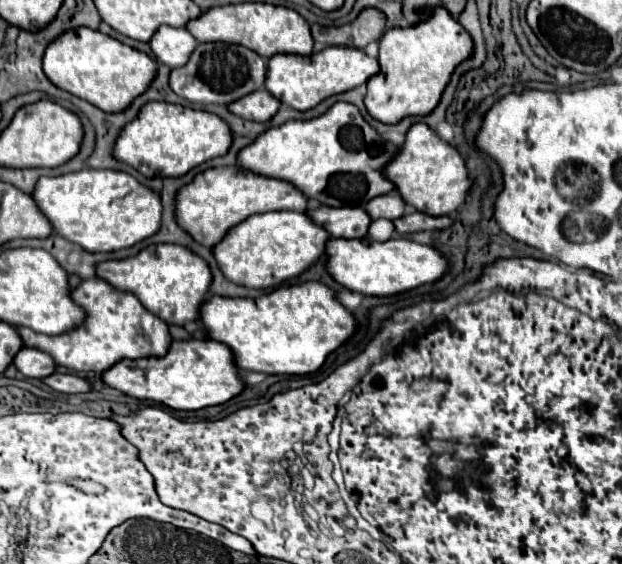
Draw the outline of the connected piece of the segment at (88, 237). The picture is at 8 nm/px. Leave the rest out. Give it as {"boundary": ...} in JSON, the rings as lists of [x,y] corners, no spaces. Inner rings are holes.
{"boundary":[[[83,169],[61,177],[41,177],[33,199],[49,217],[55,233],[81,245],[85,251],[127,249],[161,229],[161,195],[123,171]]]}

